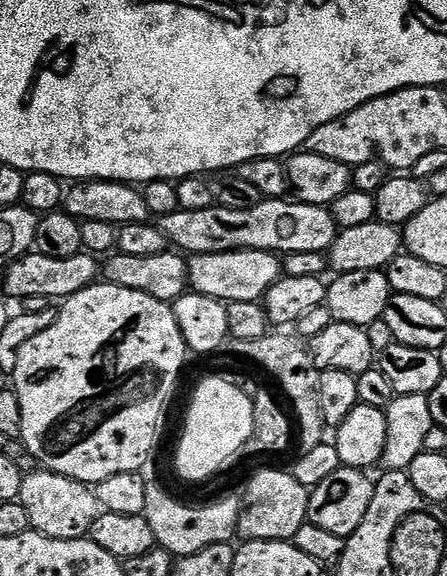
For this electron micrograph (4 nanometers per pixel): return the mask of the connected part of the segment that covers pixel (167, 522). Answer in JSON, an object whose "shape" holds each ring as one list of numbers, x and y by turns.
{"shape":[[154,483,148,484,145,491,145,511,149,527,153,527,156,546,169,551,178,559,188,557,210,545,225,545,236,536,239,527,241,501,236,497,223,497,220,501,211,501,208,505,186,505]]}

